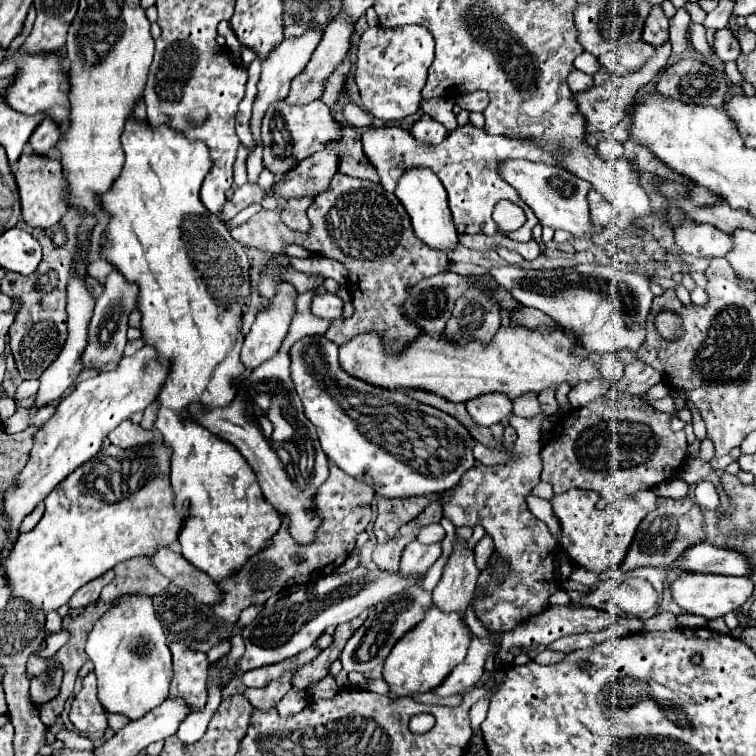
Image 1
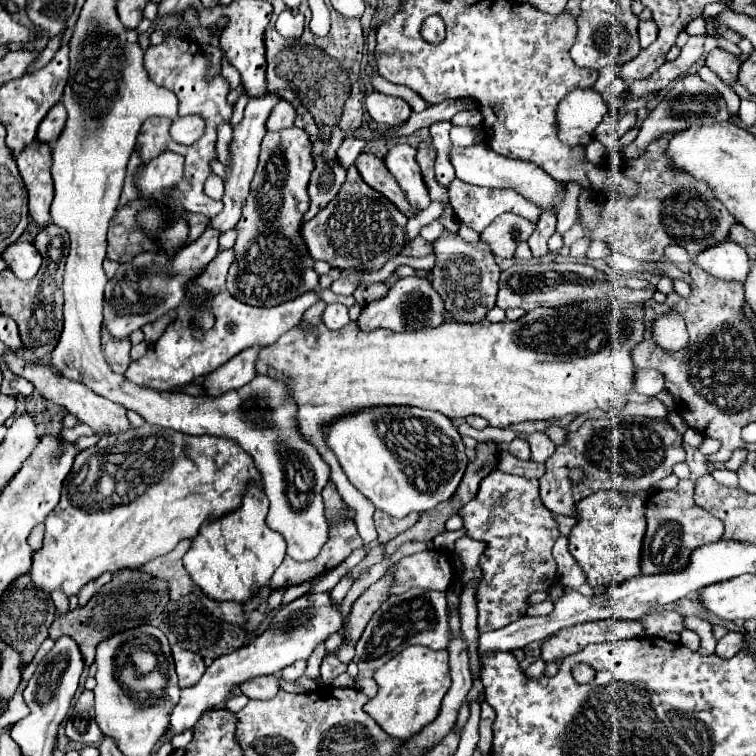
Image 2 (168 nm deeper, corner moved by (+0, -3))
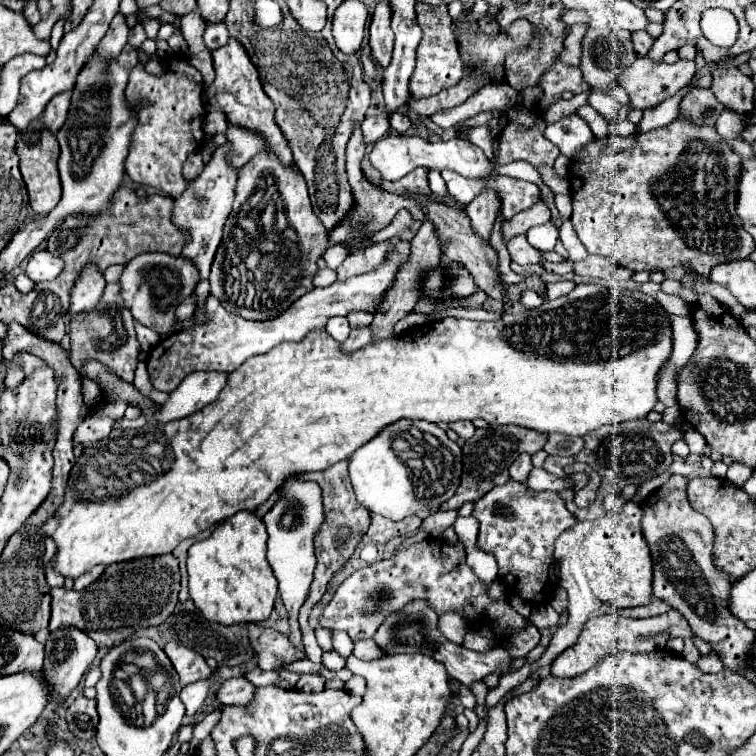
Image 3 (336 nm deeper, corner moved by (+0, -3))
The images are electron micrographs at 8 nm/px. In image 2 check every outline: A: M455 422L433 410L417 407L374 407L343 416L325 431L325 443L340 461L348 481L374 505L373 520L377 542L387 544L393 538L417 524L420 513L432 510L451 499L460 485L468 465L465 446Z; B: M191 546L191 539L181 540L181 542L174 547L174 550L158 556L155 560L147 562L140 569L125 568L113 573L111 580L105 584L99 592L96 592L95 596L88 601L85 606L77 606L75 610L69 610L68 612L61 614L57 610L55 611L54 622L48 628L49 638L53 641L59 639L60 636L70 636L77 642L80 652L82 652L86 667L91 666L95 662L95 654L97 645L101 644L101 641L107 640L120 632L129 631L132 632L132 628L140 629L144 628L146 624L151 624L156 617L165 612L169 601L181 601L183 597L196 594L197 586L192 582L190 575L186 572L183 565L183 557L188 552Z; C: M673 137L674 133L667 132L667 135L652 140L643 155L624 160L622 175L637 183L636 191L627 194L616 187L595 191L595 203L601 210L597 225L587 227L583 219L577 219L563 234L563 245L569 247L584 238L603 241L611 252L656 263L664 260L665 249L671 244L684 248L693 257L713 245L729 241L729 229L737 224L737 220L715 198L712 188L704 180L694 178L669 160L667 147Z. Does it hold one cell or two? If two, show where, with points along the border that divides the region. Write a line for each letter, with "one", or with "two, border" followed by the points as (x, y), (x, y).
A: two, border (375, 510), (380, 509), (394, 517), (403, 517), (412, 511), (419, 513)
B: two, border (138, 569), (163, 579), (170, 587), (169, 597), (171, 600)
C: one

